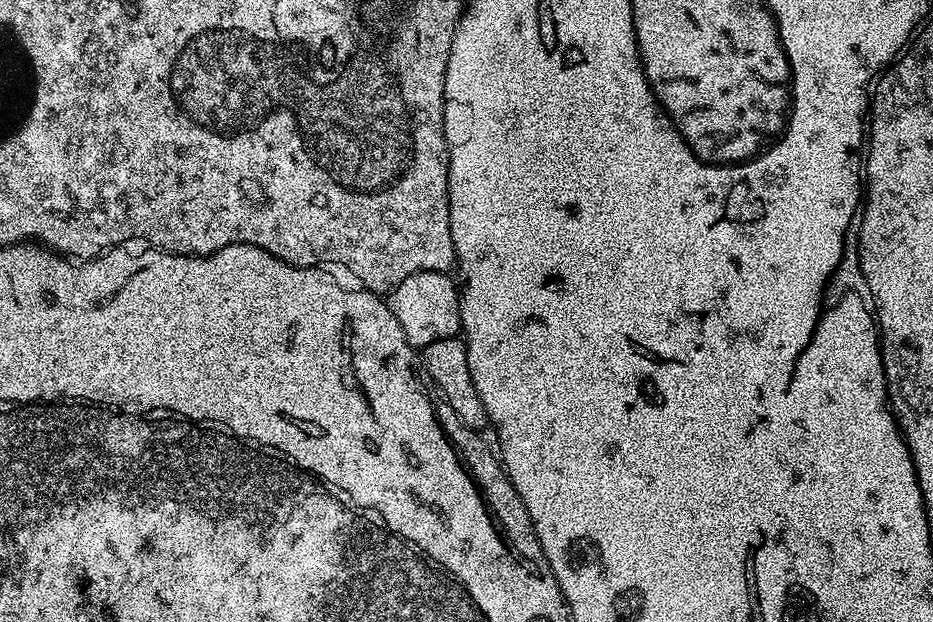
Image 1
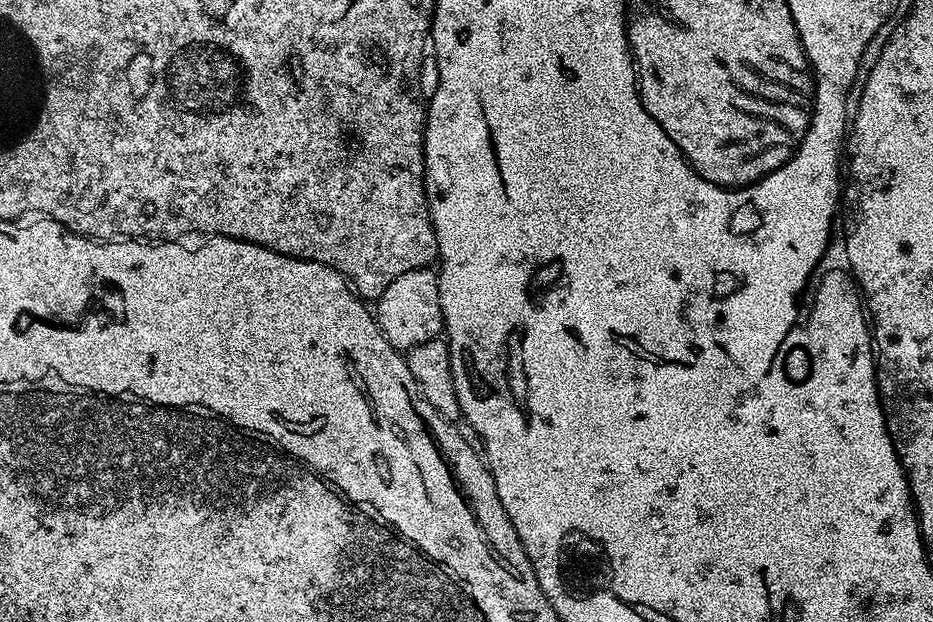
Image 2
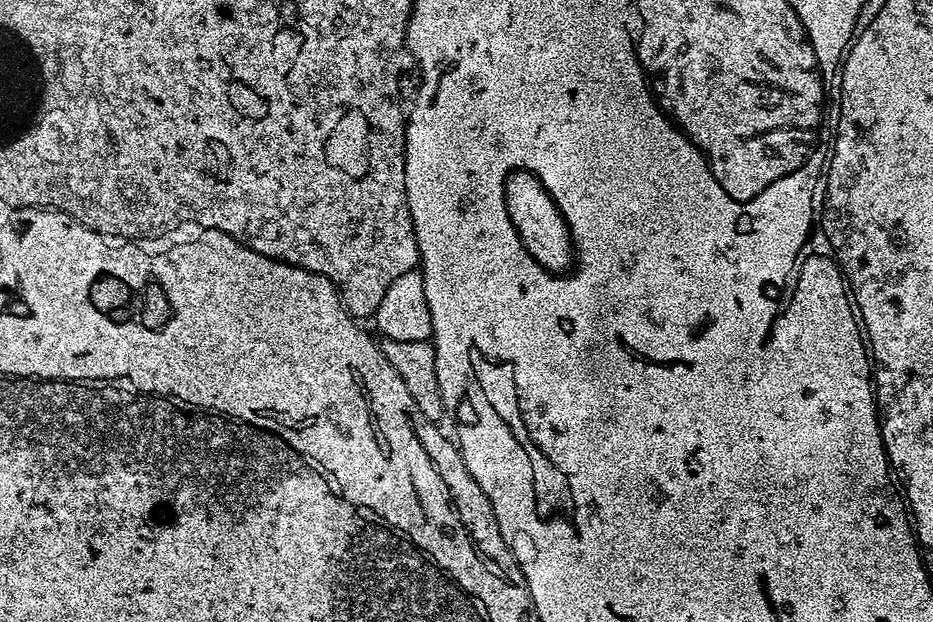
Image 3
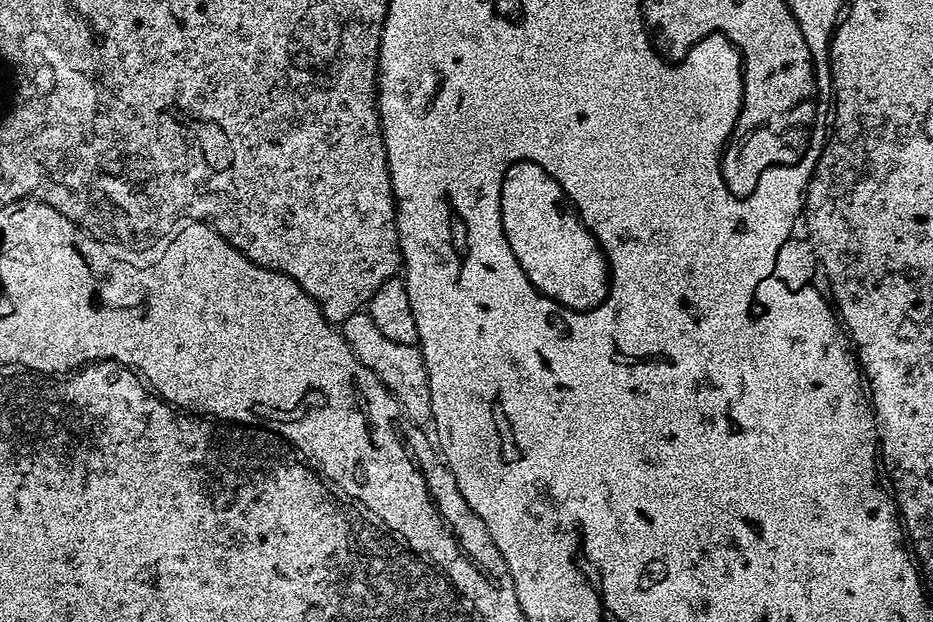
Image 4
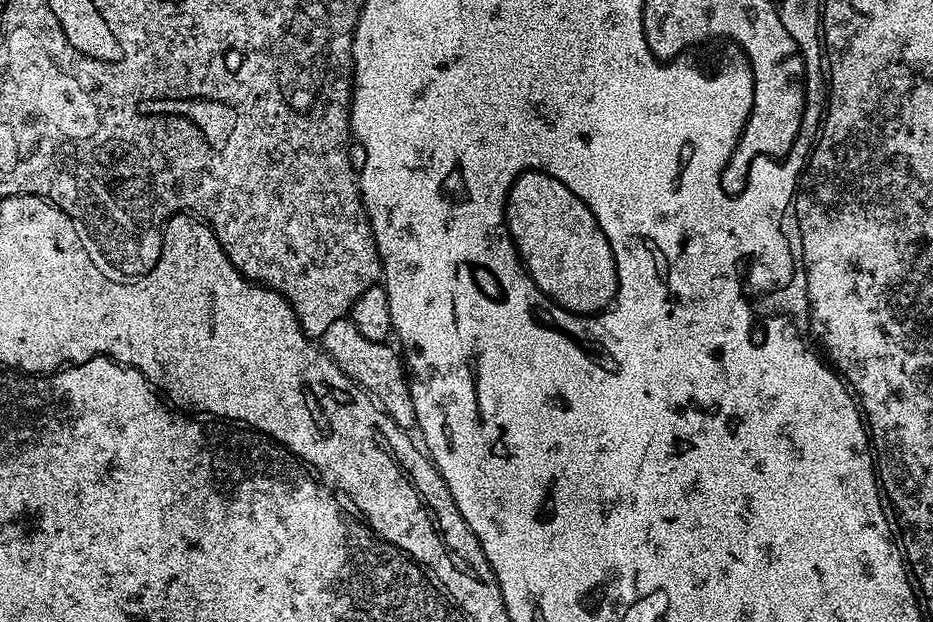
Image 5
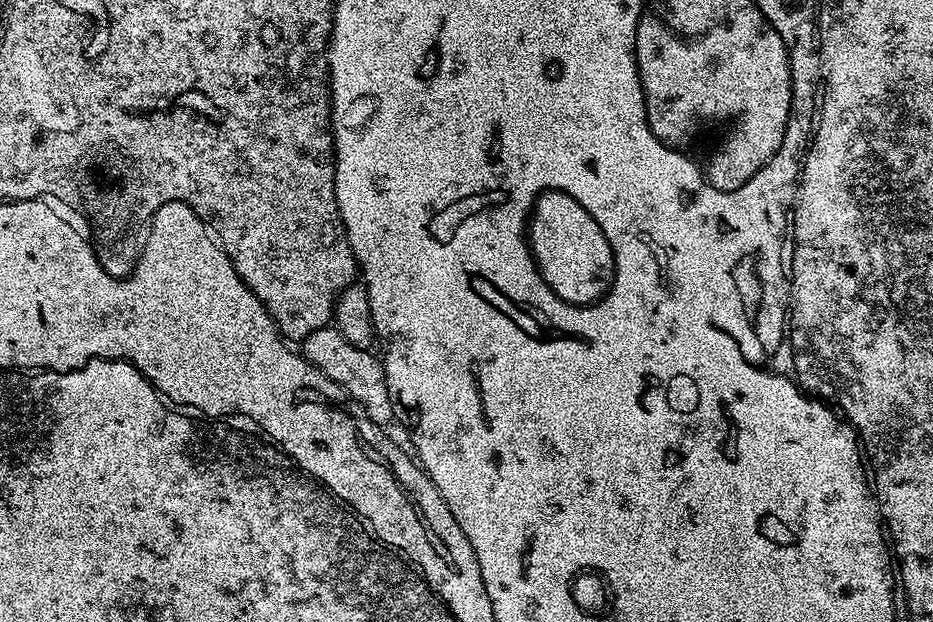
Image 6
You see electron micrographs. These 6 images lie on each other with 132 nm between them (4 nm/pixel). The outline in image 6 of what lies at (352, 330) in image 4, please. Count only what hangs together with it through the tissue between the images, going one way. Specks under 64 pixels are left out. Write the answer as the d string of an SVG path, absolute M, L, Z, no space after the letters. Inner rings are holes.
M335 326L314 330L314 334L310 334L302 342L302 355L318 370L322 370L326 378L338 382L348 399L362 406L370 422L387 429L388 423L396 420L394 406L390 402L390 390L386 386L384 366L379 355L372 356L373 353L369 350L358 350L358 346L350 346L350 342L342 338Z

